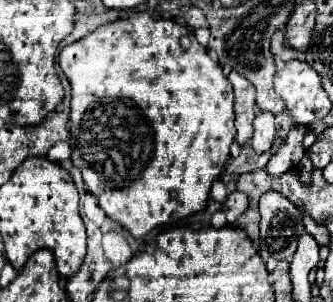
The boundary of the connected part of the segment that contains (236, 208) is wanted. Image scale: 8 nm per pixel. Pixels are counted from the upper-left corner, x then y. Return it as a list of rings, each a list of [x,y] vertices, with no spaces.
[[[239,190],[231,192],[231,194],[227,196],[225,204],[223,204],[223,212],[225,212],[225,216],[227,216],[227,222],[233,224],[233,222],[245,212],[245,208],[247,208],[247,194],[243,194],[243,192],[239,192]]]

